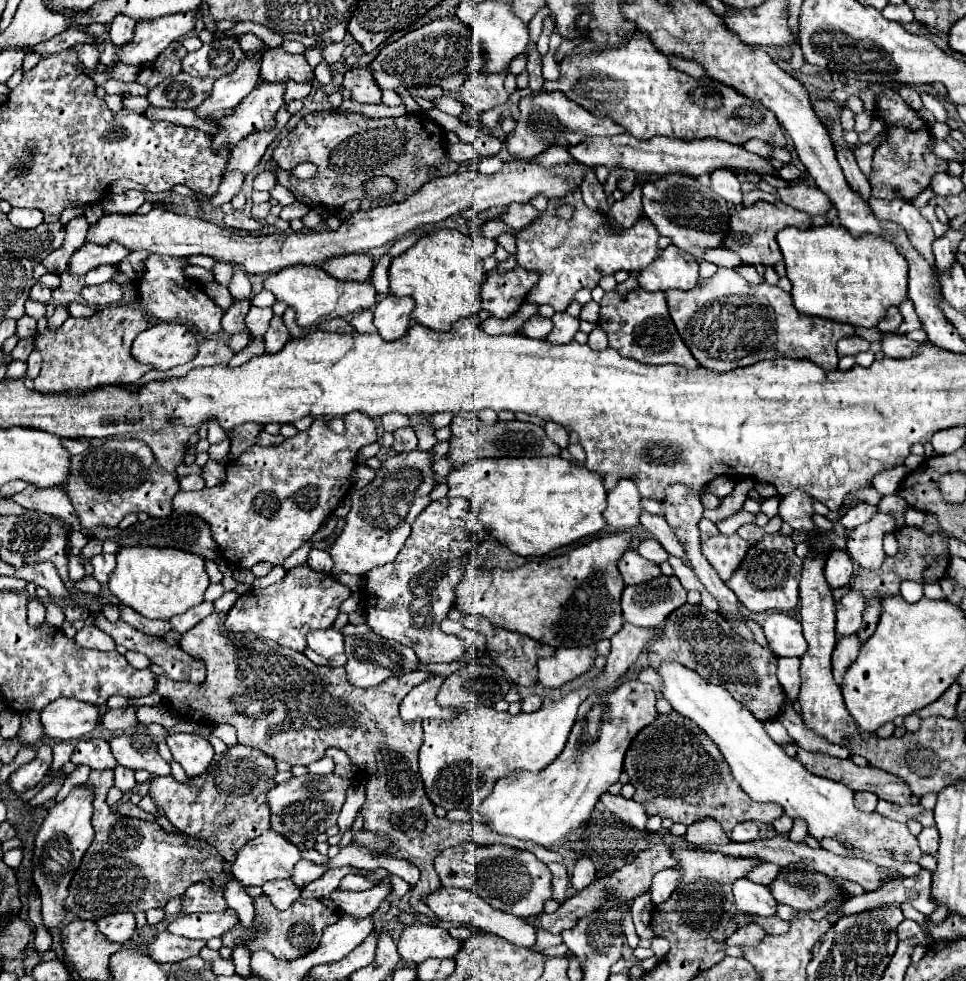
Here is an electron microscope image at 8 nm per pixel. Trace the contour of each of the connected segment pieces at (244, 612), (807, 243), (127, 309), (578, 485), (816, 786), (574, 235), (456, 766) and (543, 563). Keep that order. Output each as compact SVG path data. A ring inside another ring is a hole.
M302 564L288 570L282 582L268 588L252 588L240 596L228 612L224 625L230 632L254 632L258 638L274 640L276 644L302 652L306 648L306 634L330 628L340 612L340 604L348 596L350 588L340 584L332 574L322 574Z
M826 224L810 230L790 226L780 230L776 240L792 282L792 300L800 314L872 328L890 306L900 306L908 298L908 264L884 238L872 238L872 234L852 238L844 226Z
M108 306L100 310L96 316L80 320L68 318L58 330L44 330L44 334L36 336L36 348L44 356L42 370L34 380L34 388L38 392L88 392L104 384L134 384L152 366L136 362L130 354L130 346L134 338L148 328L148 316L144 310L134 306Z
M556 456L556 458L482 458L482 460L472 460L472 462L466 462L459 468L454 468L450 474L446 477L448 484L448 497L462 497L466 498L470 502L470 512L478 518L478 522L482 524L482 528L494 536L500 544L504 544L508 550L512 550L514 554L518 556L544 556L560 546L566 546L566 544L572 544L584 536L590 536L590 534L596 534L600 530L606 528L606 522L604 522L604 516L602 512L606 510L606 490L600 482L600 476L592 474L586 466L574 466L570 464L568 460L564 460L562 456Z
M662 662L658 674L664 680L664 698L676 712L690 718L716 742L734 780L752 800L780 804L790 818L806 820L808 834L814 838L834 838L866 854L882 854L902 862L918 862L922 850L918 840L908 832L906 824L882 818L876 812L860 812L854 806L852 790L848 790L844 784L808 774L798 760L790 758L766 734L762 722L758 722L744 704L736 702L728 690L706 682L694 670L678 666L678 662Z
M570 194L568 198L552 200L548 202L546 212L534 224L526 226L516 238L518 264L540 274L540 280L530 290L526 302L550 304L556 312L564 312L574 300L574 292L578 292L580 288L592 290L606 274L614 274L618 270L638 272L650 262L654 262L654 258L660 254L658 238L660 234L648 222L648 218L640 218L632 228L614 234L608 224L608 218L590 210L582 202L582 194ZM564 204L574 208L570 220L562 220L556 216L558 208Z
M588 688L572 690L558 702L542 704L536 712L520 712L516 716L508 712L496 712L494 708L466 708L466 712L458 714L450 722L422 722L424 728L424 740L418 754L420 764L420 776L424 782L424 790L434 806L442 806L446 810L468 810L470 806L480 804L494 788L494 784L500 778L510 778L516 770L528 770L528 772L542 772L564 748L568 734L576 722L576 712L580 702L592 694Z
M612 532L604 538L596 538L588 544L572 548L562 556L532 558L516 570L470 570L456 586L456 606L464 614L480 614L494 626L526 634L538 642L550 646L588 646L598 640L612 638L624 624L620 596L624 580L618 570L618 562L632 542L630 532Z

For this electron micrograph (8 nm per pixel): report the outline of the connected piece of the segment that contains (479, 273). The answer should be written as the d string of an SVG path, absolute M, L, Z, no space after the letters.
M438 228L434 232L430 232L428 236L420 238L408 252L404 252L402 256L396 256L390 264L390 272L388 272L388 292L402 298L402 296L412 296L416 302L416 308L412 310L412 320L428 326L430 330L438 330L438 332L446 332L452 328L452 324L456 320L474 316L480 312L482 308L482 282L486 280L484 268L482 268L482 260L476 258L472 242L476 238L486 238L482 235L464 236L458 230L450 230L450 228Z

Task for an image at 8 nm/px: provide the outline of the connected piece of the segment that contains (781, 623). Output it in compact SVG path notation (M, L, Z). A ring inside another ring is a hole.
M772 612L766 616L762 628L776 656L802 656L806 652L802 626L796 618L782 612Z

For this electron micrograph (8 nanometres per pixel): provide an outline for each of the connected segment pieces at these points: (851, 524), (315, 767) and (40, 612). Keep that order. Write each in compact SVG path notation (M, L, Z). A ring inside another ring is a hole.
M856 504L854 508L850 508L842 518L840 518L840 524L848 530L854 530L856 526L864 524L864 522L870 522L872 516L876 514L876 506L868 506L868 504Z
M324 756L322 760L312 762L312 764L308 766L308 772L316 772L316 774L330 774L330 772L334 772L334 760L332 760L332 758L328 758L328 756Z
M30 598L30 602L28 602L28 622L34 624L34 626L40 626L44 622L44 614L46 614L44 604L38 598Z

